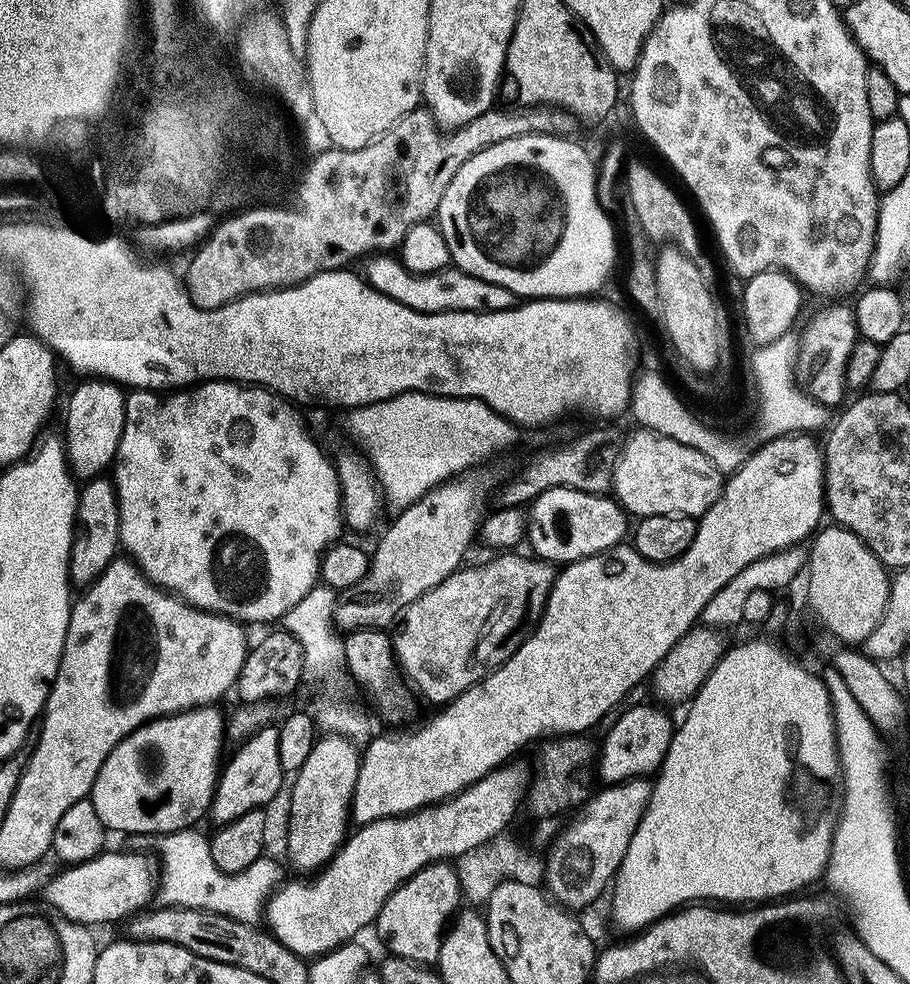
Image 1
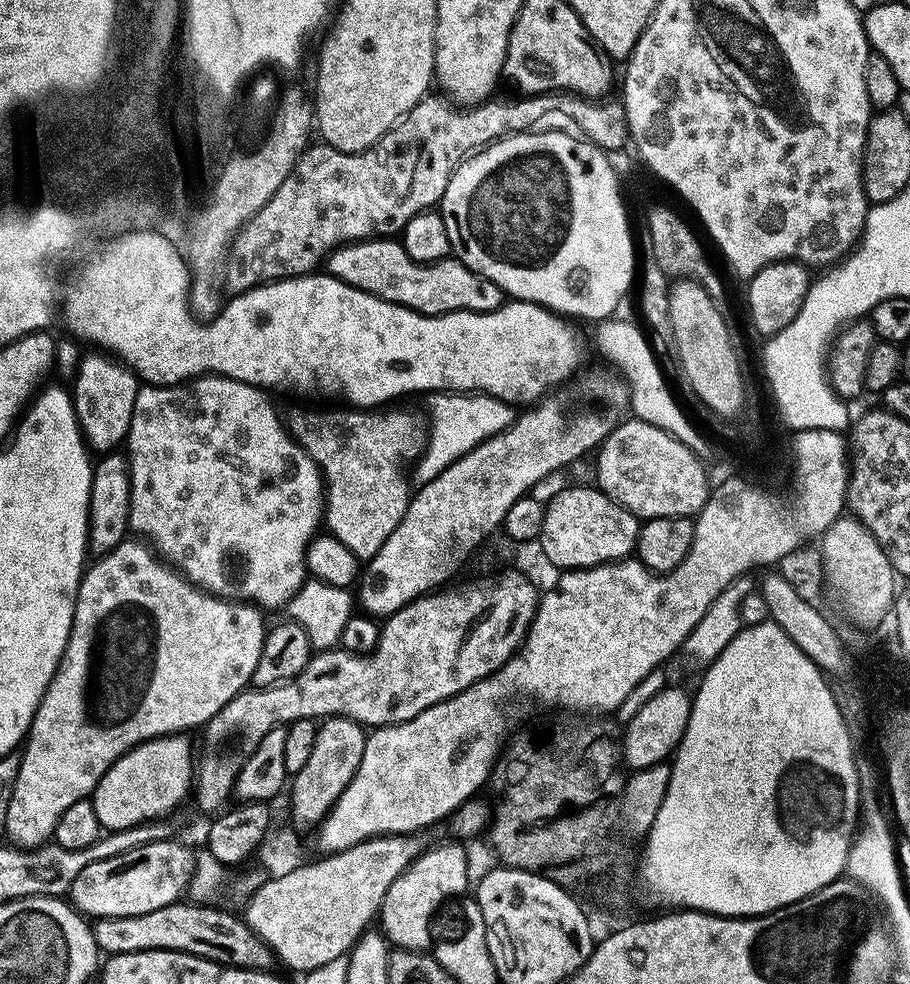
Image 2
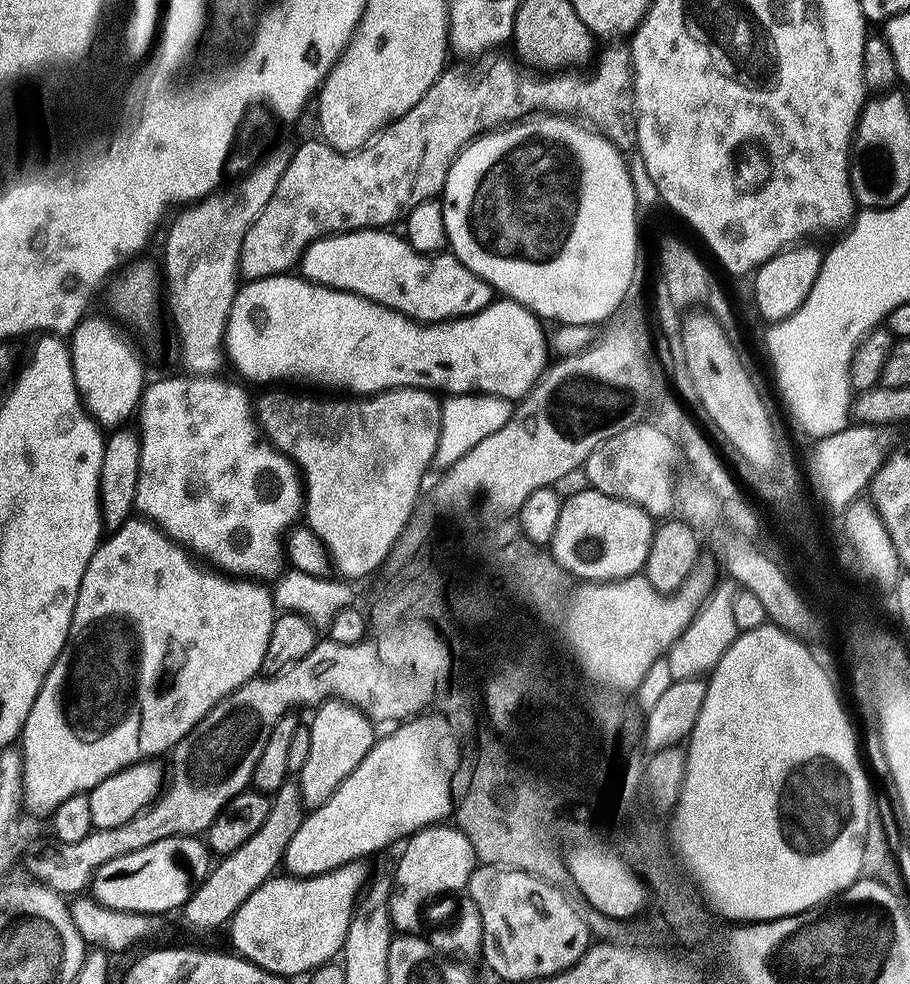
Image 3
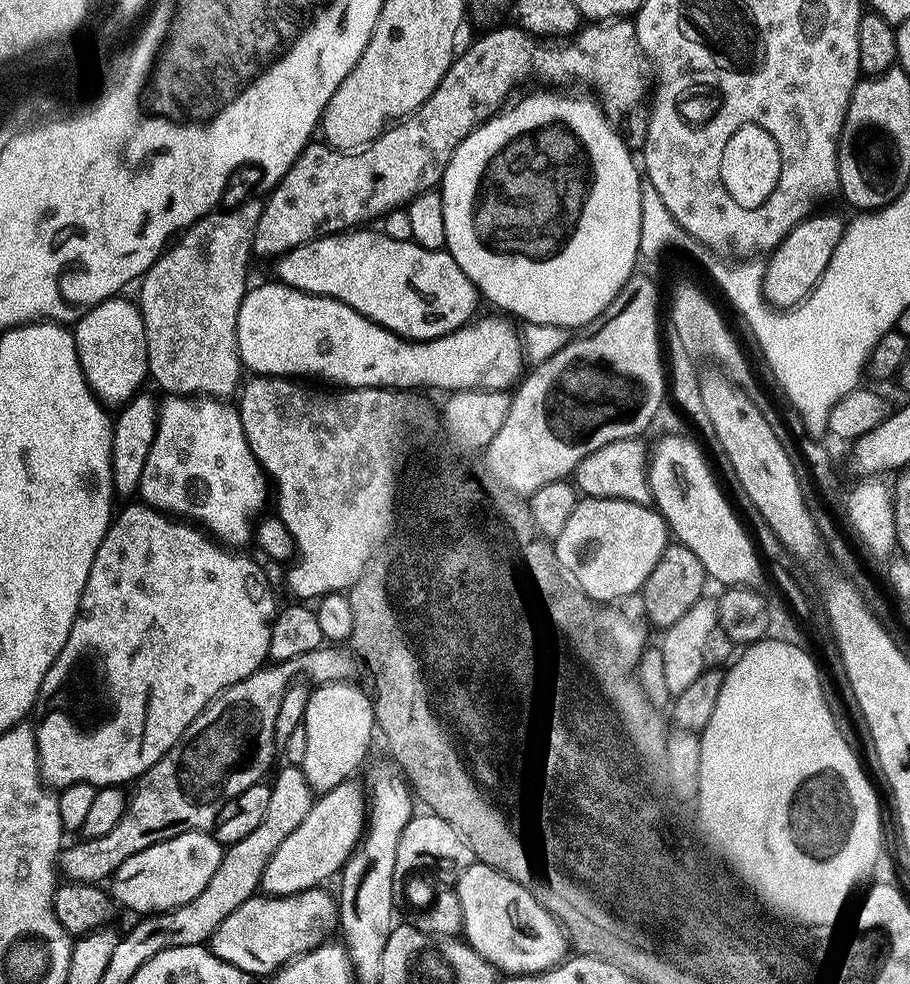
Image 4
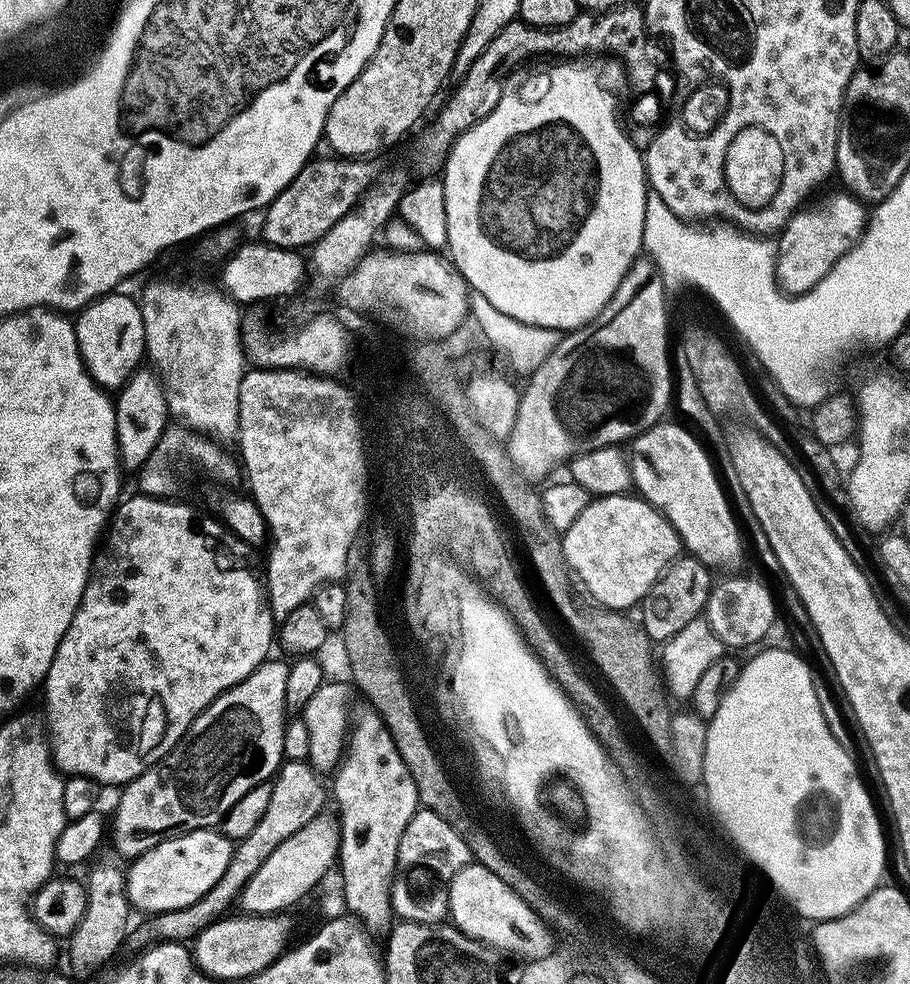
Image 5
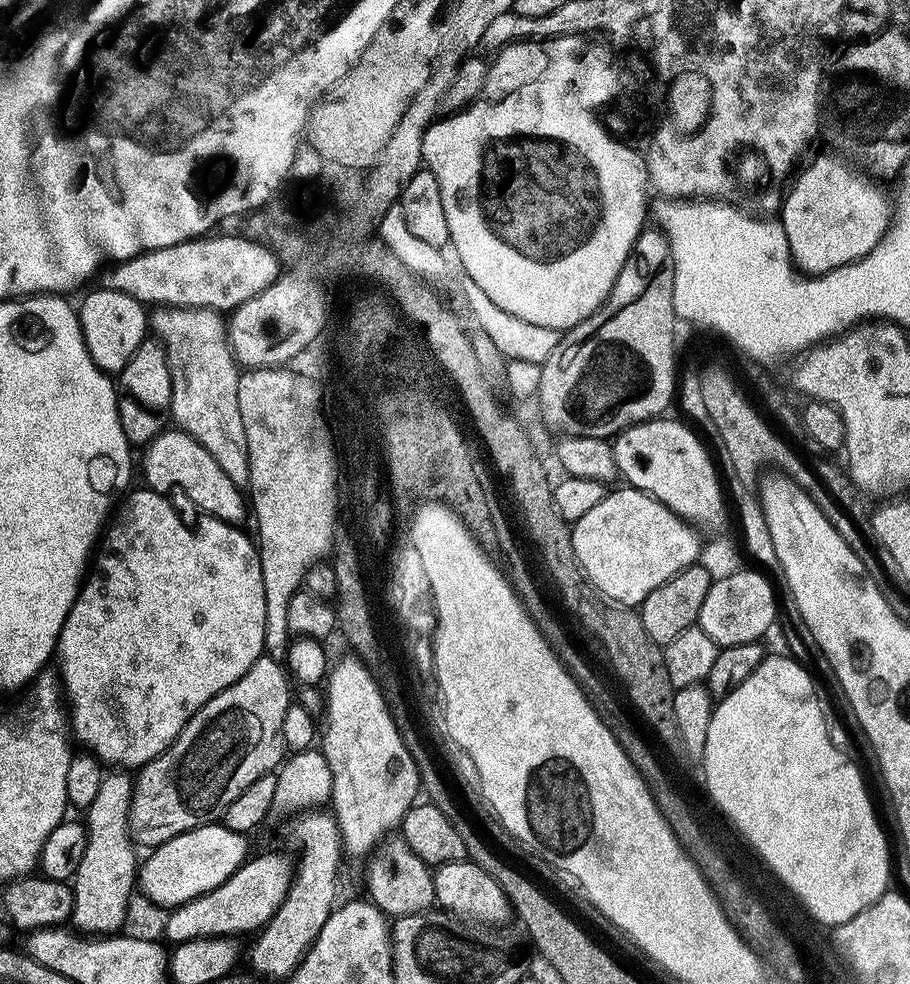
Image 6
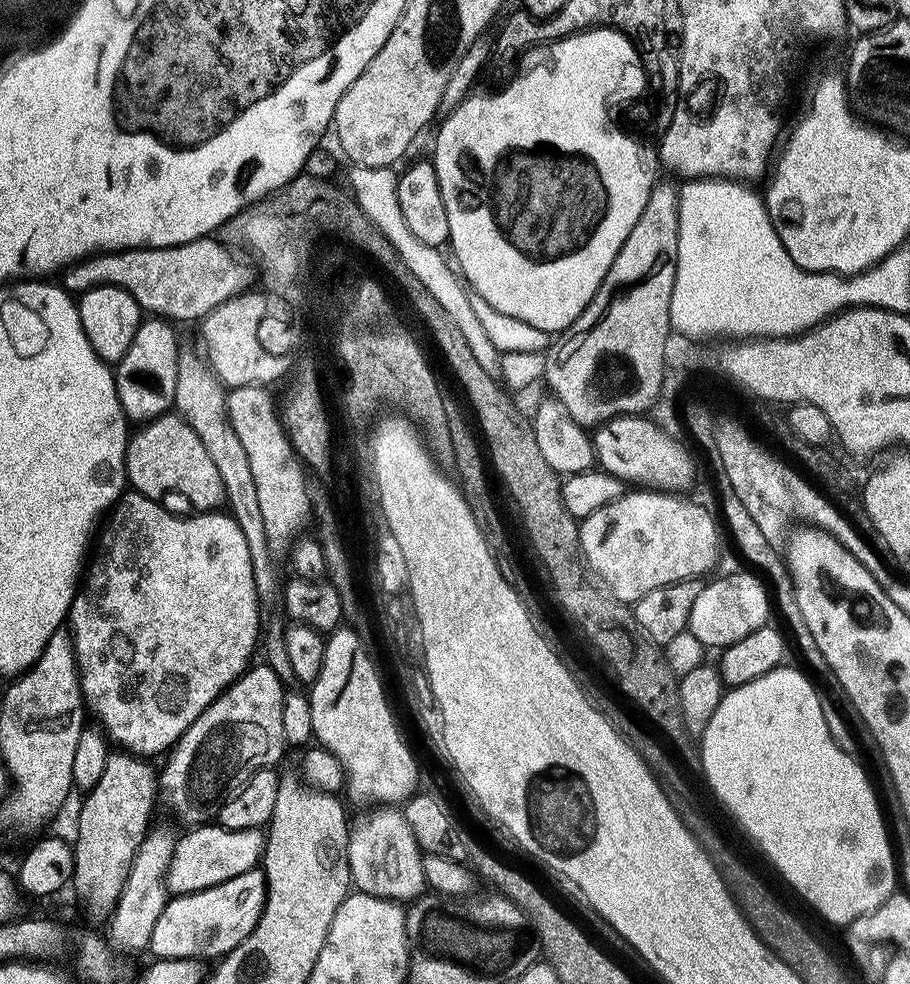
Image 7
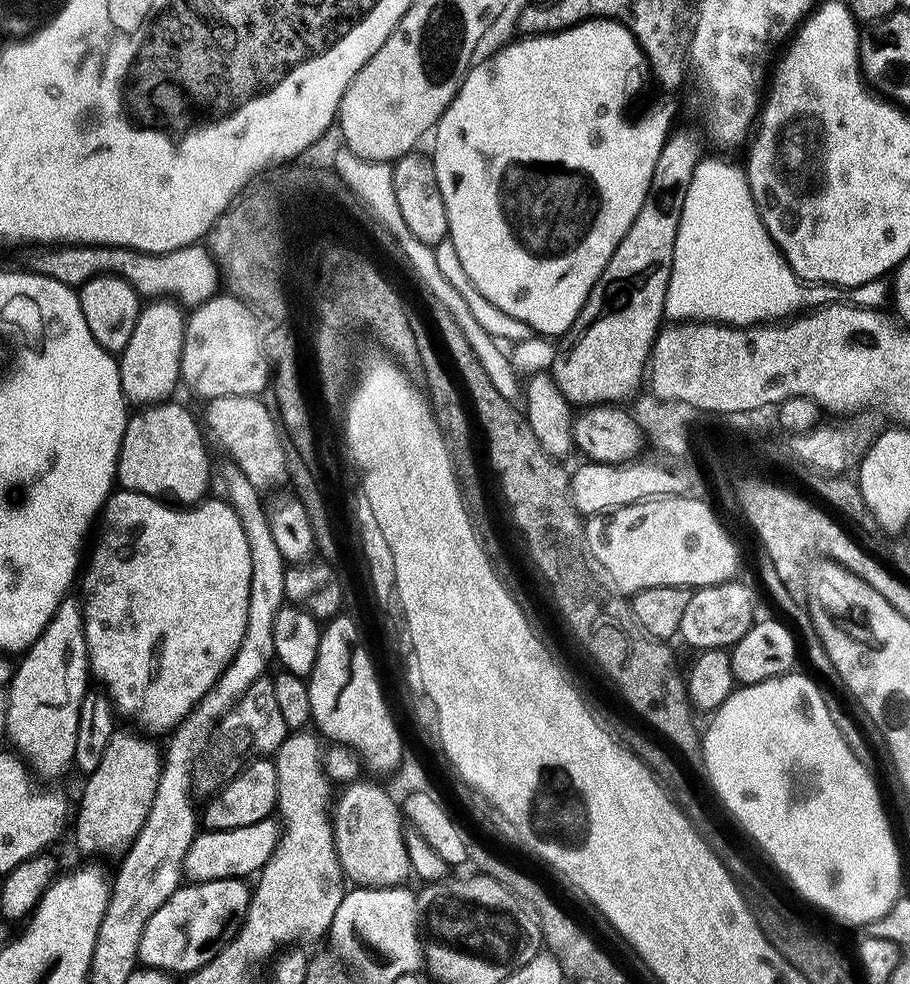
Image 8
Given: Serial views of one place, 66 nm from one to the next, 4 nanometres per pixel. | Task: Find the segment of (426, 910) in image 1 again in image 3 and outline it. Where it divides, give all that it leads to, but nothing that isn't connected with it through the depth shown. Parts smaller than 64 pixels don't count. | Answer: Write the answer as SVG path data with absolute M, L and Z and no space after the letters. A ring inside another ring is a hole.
M441 822L431 828L421 828L407 837L404 853L391 873L392 889L388 895L388 913L393 929L400 934L416 934L420 929L420 911L427 900L444 896L447 892L467 889L468 879L478 867L470 838L456 826Z

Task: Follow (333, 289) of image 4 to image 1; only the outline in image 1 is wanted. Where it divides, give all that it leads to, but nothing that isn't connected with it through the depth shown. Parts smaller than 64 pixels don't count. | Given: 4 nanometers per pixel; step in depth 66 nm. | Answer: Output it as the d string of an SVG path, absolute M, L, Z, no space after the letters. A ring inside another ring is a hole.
M373 254L363 261L362 267L372 289L419 312L501 312L518 304L518 297L510 290L494 282L474 278L455 266L444 268L441 272L417 274L409 272L408 267L395 255Z

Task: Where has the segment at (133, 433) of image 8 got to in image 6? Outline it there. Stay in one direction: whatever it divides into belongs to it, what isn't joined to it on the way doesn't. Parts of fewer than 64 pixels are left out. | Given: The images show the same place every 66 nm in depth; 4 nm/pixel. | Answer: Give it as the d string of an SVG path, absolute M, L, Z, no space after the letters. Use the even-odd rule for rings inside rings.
M166 428L146 447L142 470L145 485L164 494L168 488L178 488L199 509L198 512L212 516L216 520L239 527L248 518L246 500L240 494L241 489L223 473L218 462L211 457L193 436L177 428Z

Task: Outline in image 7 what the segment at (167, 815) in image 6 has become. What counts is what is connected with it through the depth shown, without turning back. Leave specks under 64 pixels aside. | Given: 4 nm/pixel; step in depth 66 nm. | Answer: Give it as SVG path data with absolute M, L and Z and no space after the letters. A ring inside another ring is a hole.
M260 662L260 665L249 667L244 675L238 677L230 687L224 691L217 700L210 706L206 706L206 710L202 710L202 714L198 714L198 718L193 724L186 729L180 736L180 739L172 745L167 753L168 761L164 764L164 769L161 767L158 772L158 796L161 801L168 803L168 808L181 820L182 823L188 824L184 826L204 826L209 823L211 818L219 817L220 808L228 799L236 793L247 780L256 772L261 772L263 768L272 768L284 756L286 745L284 743L284 735L282 734L282 702L286 695L286 687L279 680L278 675L274 674L274 670L268 668L267 663Z

